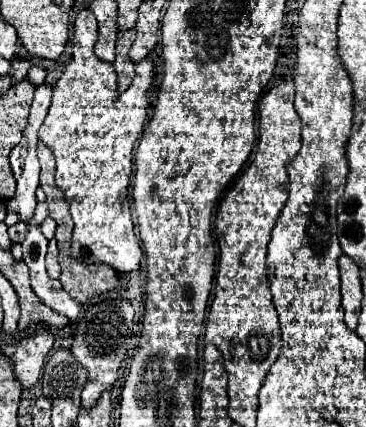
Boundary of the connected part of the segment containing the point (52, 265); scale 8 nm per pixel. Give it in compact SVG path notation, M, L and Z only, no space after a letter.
M51 239L49 241L49 253L47 253L47 273L51 279L57 279L61 273L59 261L57 261L57 241Z

